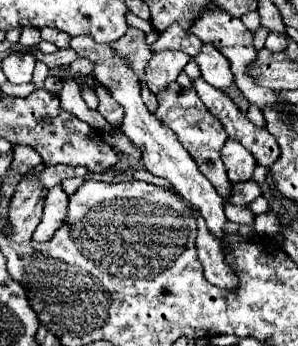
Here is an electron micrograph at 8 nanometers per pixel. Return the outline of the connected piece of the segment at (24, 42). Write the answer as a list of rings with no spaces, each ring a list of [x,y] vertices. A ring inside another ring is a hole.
[[[27,28],[27,30],[21,32],[21,40],[19,40],[19,44],[21,44],[21,46],[33,46],[33,44],[37,44],[39,40],[41,40],[39,30],[35,30],[35,28]]]

